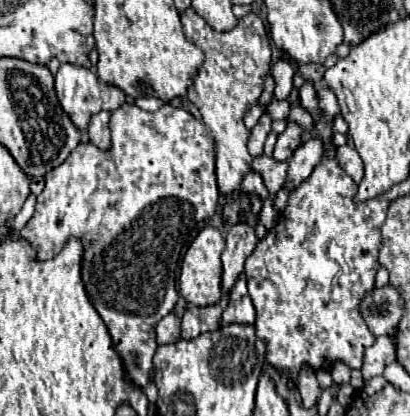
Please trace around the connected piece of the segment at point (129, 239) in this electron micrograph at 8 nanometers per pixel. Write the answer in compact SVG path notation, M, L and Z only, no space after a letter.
M123 103L111 113L109 127L109 151L99 151L85 139L69 153L63 165L45 175L45 189L37 197L35 213L19 233L35 247L37 259L55 257L71 235L87 241L81 269L87 295L109 329L115 349L129 373L127 377L135 385L145 387L149 375L153 375L151 359L157 349L155 325L173 311L179 297L175 279L181 257L197 235L195 223L209 219L217 209L215 145L201 119L195 119L187 109L173 107L171 103L161 105L155 113Z

